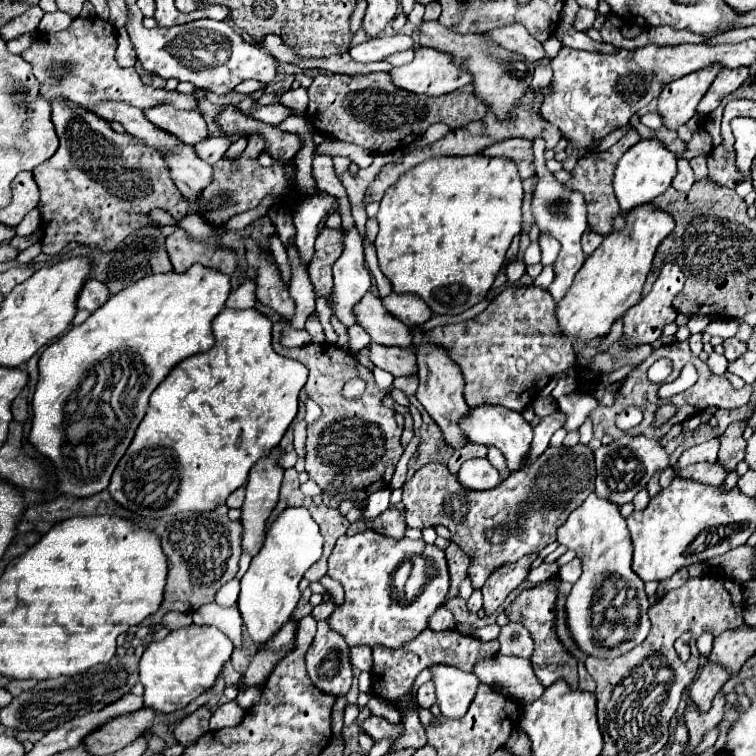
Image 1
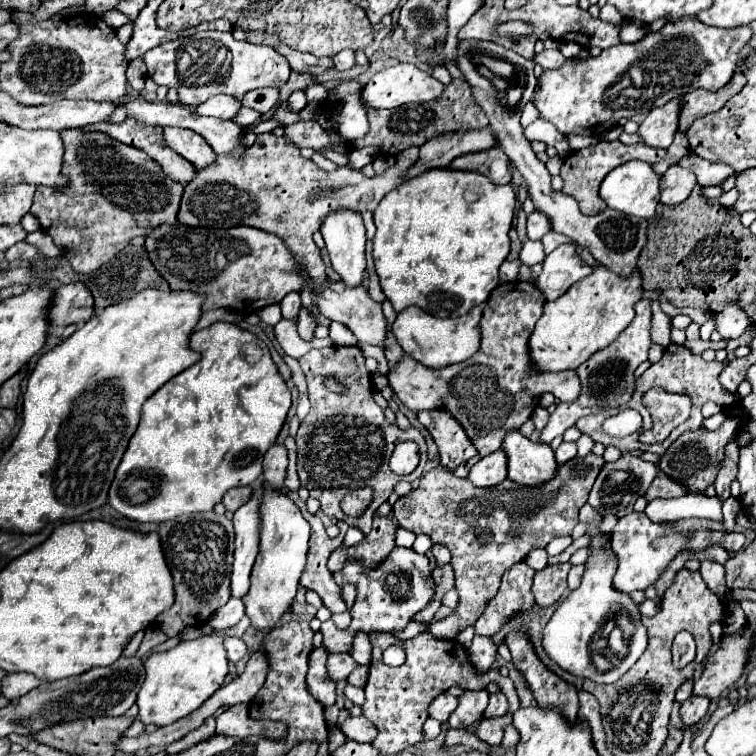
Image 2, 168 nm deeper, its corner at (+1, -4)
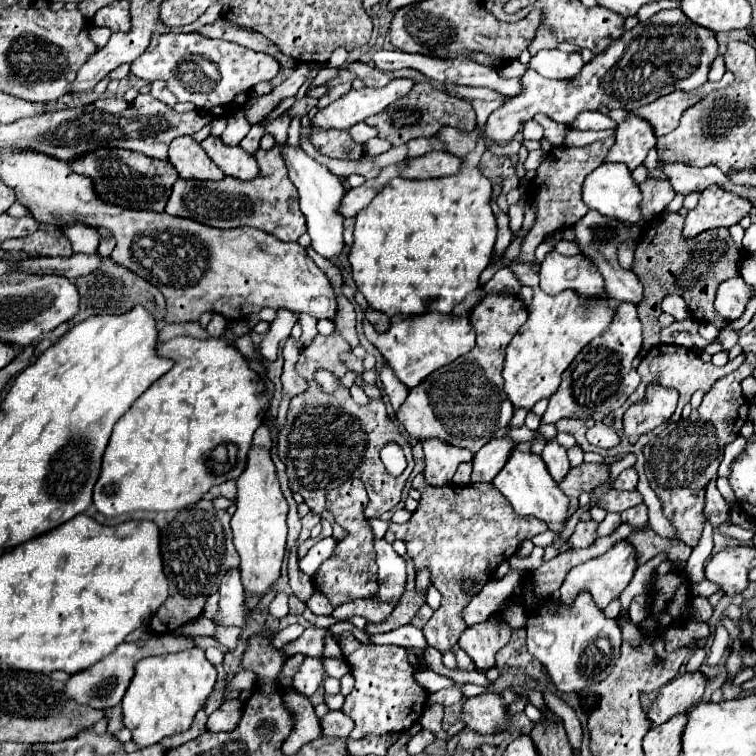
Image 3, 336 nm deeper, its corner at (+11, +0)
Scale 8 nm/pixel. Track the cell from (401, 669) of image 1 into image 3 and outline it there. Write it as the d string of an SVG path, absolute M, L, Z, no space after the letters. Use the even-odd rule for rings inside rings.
M343 633L339 647L343 649L355 677L355 687L341 707L341 711L355 721L351 737L363 739L367 735L395 735L413 727L425 711L427 691L415 681L417 667L409 663L407 649L399 645L367 645L357 641L353 633Z

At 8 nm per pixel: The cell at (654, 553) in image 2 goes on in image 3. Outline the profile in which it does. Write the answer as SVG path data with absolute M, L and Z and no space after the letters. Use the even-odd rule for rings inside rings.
M621 539L605 555L599 555L597 559L589 559L585 563L573 567L567 573L567 577L565 577L565 581L563 581L561 589L559 589L561 591L561 599L565 603L571 603L573 595L577 595L579 591L587 589L587 591L591 591L595 603L601 609L605 609L609 605L609 601L615 599L615 597L619 597L621 591L629 585L635 569L637 569L637 551L635 551L635 547L633 547L633 543L629 539Z

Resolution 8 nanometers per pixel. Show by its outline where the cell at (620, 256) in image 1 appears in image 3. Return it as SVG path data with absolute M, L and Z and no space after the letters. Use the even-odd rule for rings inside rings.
M513 263L510 268L522 285L530 286L535 293L531 305L527 307L527 321L521 325L515 339L507 347L503 367L505 393L515 407L531 409L539 399L551 397L557 391L561 373L571 365L573 357L577 357L577 353L587 343L599 337L613 323L615 305L611 305L611 299L605 295L585 303L575 291L569 289L557 295L547 295L541 291L538 272L533 270L530 263Z

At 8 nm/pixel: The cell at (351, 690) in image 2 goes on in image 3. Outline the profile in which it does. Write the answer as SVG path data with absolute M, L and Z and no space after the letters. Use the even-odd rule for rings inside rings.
M323 657L323 663L329 677L341 679L349 671L349 663L343 657Z

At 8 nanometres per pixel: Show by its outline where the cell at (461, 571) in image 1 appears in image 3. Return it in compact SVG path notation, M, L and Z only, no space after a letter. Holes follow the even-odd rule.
M413 589L411 593L405 593L403 599L401 599L401 603L393 609L393 613L389 615L387 621L377 623L377 625L369 623L365 631L367 631L367 633L385 633L385 631L391 631L391 629L397 629L397 627L401 627L401 625L411 623L411 619L413 619L415 613L419 611L419 607L425 603L425 597L427 597L427 593L417 591L417 589Z

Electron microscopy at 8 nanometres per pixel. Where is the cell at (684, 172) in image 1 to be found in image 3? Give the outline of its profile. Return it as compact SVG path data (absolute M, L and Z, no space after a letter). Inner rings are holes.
M647 177L641 185L643 201L641 201L641 215L643 217L655 217L659 215L669 201L675 197L675 191L667 179L655 179Z

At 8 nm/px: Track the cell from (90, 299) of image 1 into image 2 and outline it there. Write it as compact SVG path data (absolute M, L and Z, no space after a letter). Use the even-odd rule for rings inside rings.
M69 283L69 285L59 285L51 297L53 307L49 309L49 329L53 327L67 327L71 323L85 323L93 315L93 295L83 283Z

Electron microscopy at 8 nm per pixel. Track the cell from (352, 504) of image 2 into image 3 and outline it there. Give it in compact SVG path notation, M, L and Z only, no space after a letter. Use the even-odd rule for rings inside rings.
M348 479L339 487L329 491L327 495L327 511L333 513L335 521L343 525L343 529L347 529L347 537L343 541L337 543L333 555L323 561L323 565L317 569L315 577L313 577L313 585L325 595L329 597L331 605L343 605L361 597L369 597L373 595L373 591L377 591L377 565L375 565L375 549L373 549L373 529L369 525L369 519L365 517L363 509L368 502L368 495L365 485L359 479Z

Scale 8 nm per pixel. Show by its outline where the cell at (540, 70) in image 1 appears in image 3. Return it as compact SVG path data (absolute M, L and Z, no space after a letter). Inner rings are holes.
M540 113L535 115L533 119L541 124L544 129L544 138L548 139L554 147L563 144L564 138L570 130L568 125L557 123Z

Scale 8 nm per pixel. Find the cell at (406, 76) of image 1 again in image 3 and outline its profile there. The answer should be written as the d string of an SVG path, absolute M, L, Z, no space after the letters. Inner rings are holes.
M391 79L385 87L363 87L351 89L335 103L327 105L313 119L315 127L321 129L349 129L351 125L381 113L387 105L401 99L413 89L413 79Z

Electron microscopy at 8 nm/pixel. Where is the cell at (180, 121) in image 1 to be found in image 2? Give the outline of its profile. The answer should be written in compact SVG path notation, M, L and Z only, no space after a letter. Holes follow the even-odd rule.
M165 127L165 141L175 153L179 153L183 159L193 163L193 167L197 171L201 171L217 161L217 155L211 151L211 147L207 147L207 141L201 139L201 135L197 135L193 131Z

